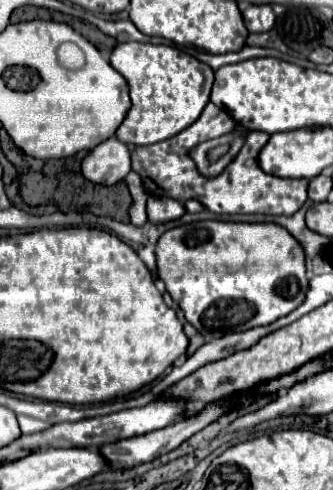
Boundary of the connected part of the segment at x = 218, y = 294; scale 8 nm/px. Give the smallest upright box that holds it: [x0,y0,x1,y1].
[156,221,308,339]

